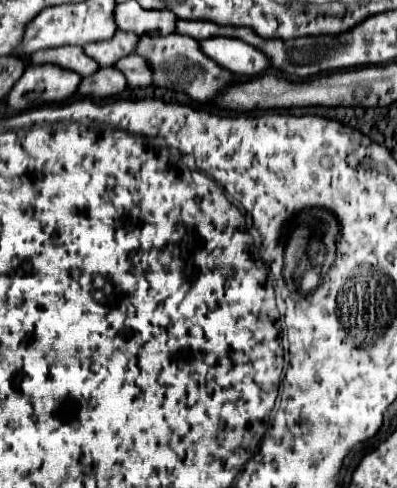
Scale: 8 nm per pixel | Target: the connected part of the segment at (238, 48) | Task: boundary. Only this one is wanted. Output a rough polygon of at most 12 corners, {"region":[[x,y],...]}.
{"region":[[204,39],[200,47],[218,65],[242,77],[272,67],[242,39]]}

